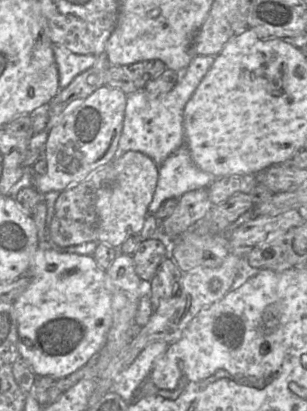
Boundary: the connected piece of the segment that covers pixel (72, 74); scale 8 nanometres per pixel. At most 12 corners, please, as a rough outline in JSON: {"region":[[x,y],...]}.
{"region":[[53,46],[63,89],[97,60],[93,54],[76,54]]}

